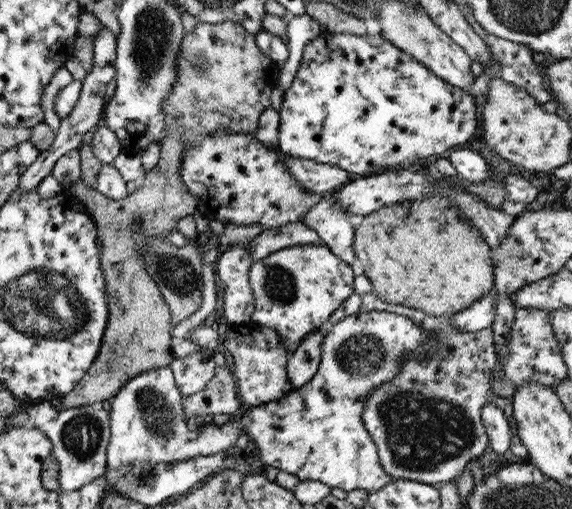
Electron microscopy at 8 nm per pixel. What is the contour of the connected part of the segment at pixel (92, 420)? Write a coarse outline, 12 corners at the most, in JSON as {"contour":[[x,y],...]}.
{"contour":[[101,402],[27,407],[25,427],[51,442],[57,492],[106,469],[110,437]]}

